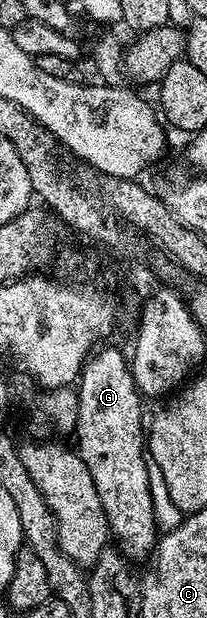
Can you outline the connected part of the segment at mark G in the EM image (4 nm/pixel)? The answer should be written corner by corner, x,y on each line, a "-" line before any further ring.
104,347
81,369
76,388
76,446
91,473
91,481
95,481
95,489
99,493
99,501
103,501
103,513
116,546
130,560
148,560
157,546
159,530
152,509
151,485
148,484
150,460
147,458
147,435
143,425
141,429
143,396
133,380
126,352
124,355
113,347

